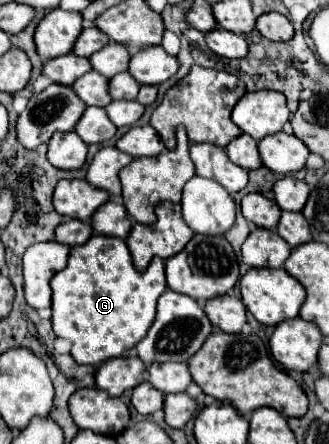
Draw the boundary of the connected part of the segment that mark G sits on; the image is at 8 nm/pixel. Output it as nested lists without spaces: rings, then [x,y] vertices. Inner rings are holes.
[[[95,234],[89,238],[89,242],[71,248],[67,266],[53,276],[51,288],[53,288],[53,332],[73,342],[71,356],[79,364],[103,364],[105,360],[123,356],[125,348],[135,346],[151,328],[157,316],[155,312],[157,298],[167,290],[165,264],[161,258],[155,256],[145,272],[137,272],[133,268],[125,240]]]

